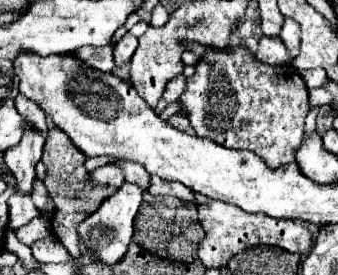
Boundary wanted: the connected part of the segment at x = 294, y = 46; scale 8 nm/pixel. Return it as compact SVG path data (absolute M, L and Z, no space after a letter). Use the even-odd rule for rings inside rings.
M284 16L284 24L282 24L282 34L280 38L284 40L288 52L294 56L298 56L298 46L300 46L300 34L298 34L298 24L292 18Z

